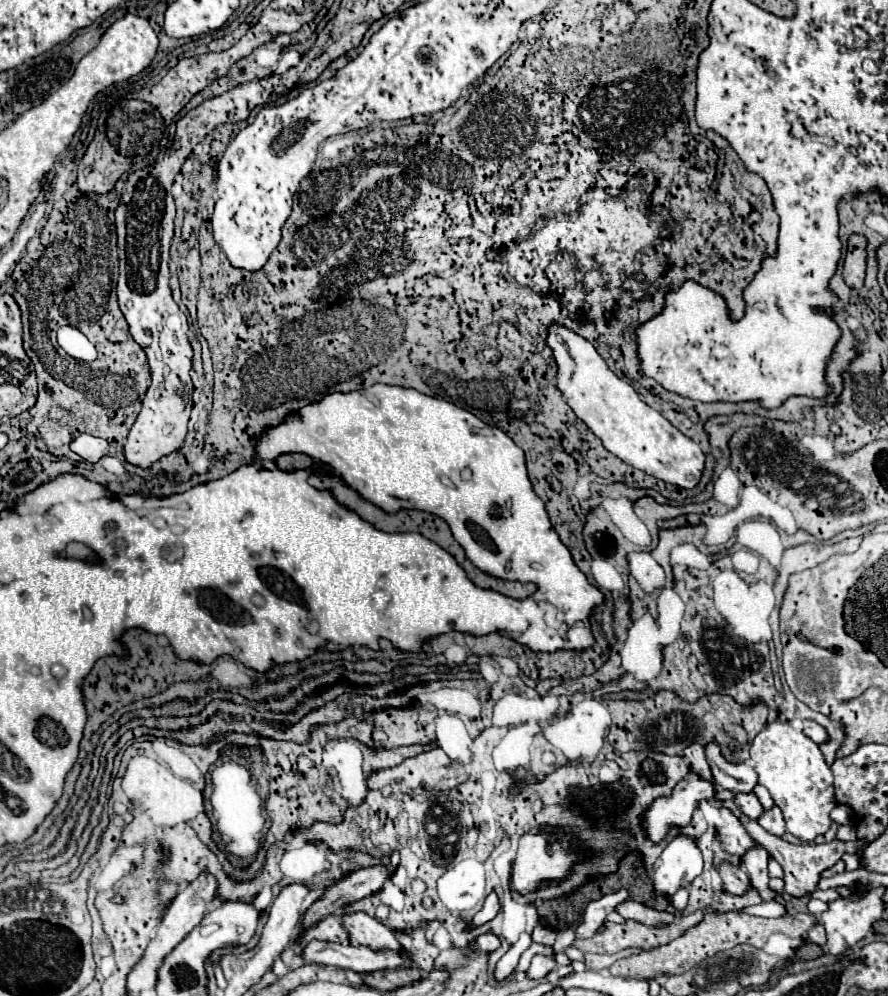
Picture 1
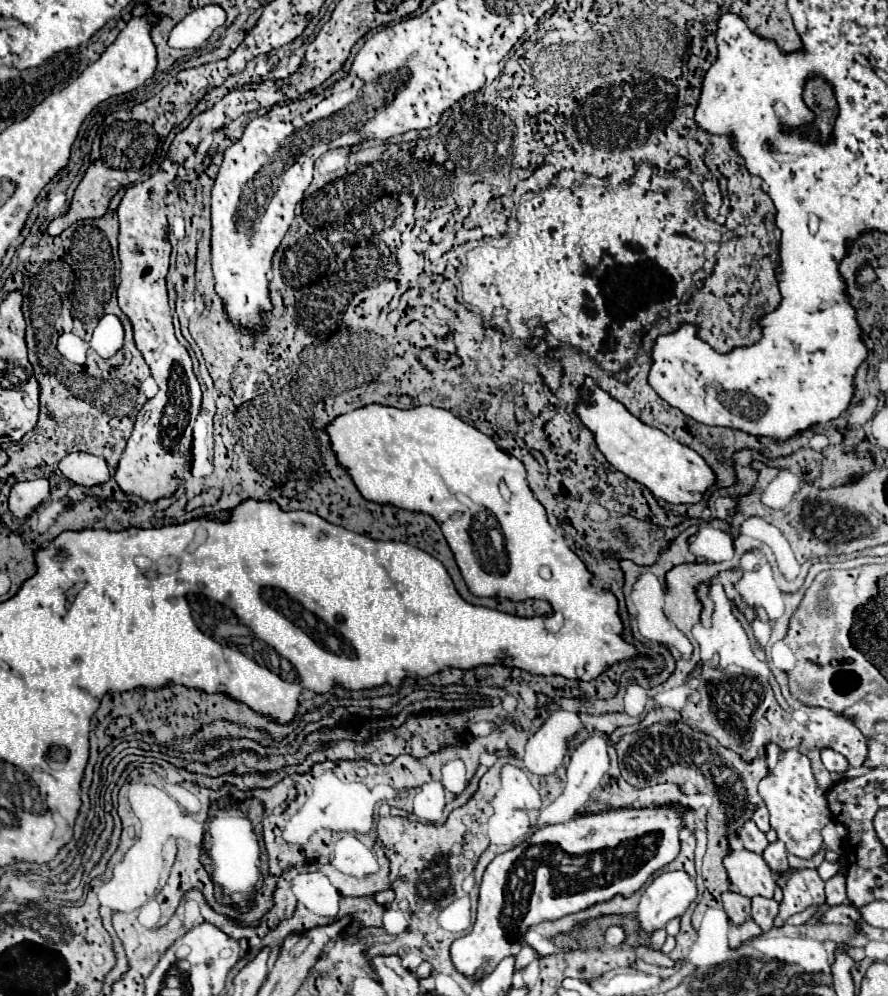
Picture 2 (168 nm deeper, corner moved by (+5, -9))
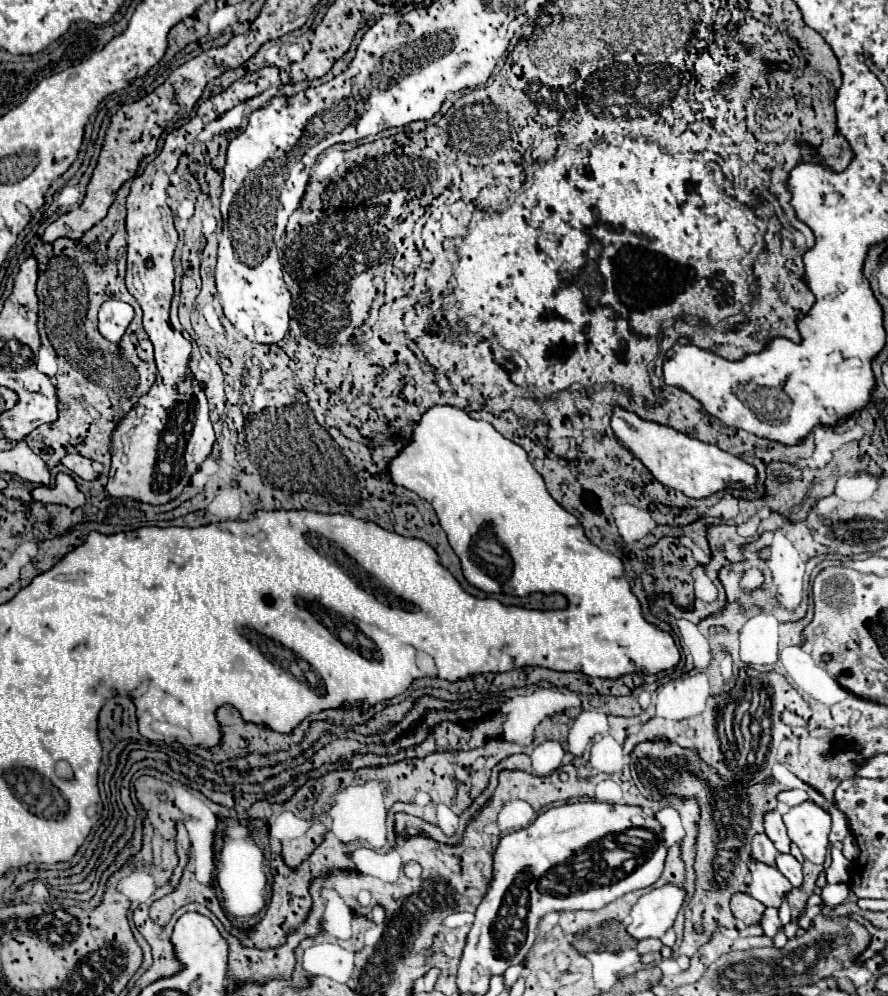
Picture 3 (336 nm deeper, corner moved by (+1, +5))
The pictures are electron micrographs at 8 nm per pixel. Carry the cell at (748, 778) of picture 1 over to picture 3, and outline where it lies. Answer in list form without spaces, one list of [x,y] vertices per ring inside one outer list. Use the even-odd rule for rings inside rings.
[[[770,811],[764,817],[764,827],[766,827],[766,835],[774,843],[774,847],[780,853],[788,853],[792,841],[790,841],[790,837],[786,833],[786,825],[784,825],[784,821],[782,821],[782,817],[780,817],[778,811]]]

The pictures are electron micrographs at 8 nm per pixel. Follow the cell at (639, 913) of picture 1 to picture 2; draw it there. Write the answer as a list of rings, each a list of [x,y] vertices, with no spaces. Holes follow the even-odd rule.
[[[648,947],[648,949],[642,953],[642,959],[644,959],[646,963],[664,965],[664,967],[672,967],[672,965],[674,965],[674,961],[672,961],[668,955],[664,955],[660,949],[652,949],[652,947]]]

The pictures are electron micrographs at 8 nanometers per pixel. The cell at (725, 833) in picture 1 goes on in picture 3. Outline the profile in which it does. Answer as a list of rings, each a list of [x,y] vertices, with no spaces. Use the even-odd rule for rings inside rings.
[[[754,859],[750,861],[750,873],[752,873],[752,883],[748,885],[748,893],[766,907],[780,909],[782,899],[788,897],[792,891],[790,881],[778,869],[758,863]]]

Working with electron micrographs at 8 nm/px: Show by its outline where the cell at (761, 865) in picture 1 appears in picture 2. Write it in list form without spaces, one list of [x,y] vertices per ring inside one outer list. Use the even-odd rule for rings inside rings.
[[[760,895],[752,897],[752,919],[762,927],[762,931],[768,931],[778,915],[778,903],[774,899],[764,899]]]

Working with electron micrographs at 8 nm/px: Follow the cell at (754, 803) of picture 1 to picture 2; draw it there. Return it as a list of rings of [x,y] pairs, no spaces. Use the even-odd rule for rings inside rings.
[[[748,819],[748,821],[742,825],[738,837],[742,839],[742,843],[744,843],[744,847],[746,847],[748,851],[754,851],[754,853],[758,853],[758,855],[762,855],[764,847],[768,845],[766,835],[756,827],[756,823],[754,823],[752,819]]]

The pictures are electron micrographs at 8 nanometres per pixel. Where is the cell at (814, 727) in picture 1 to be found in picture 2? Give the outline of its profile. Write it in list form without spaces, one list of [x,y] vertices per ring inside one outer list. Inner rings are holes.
[[[822,747],[820,749],[820,759],[824,763],[824,767],[830,771],[830,773],[842,773],[846,767],[848,767],[848,761],[844,755],[836,753],[834,749],[830,747]]]

